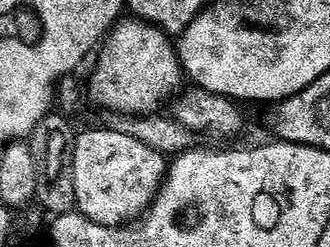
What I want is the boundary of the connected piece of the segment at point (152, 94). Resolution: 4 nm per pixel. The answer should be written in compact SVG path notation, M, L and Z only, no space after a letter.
M124 20L113 26L99 47L92 79L88 86L86 82L86 94L104 112L125 116L158 114L168 101L169 105L185 89L184 65L180 63L177 47L169 35L148 22L131 21Z

